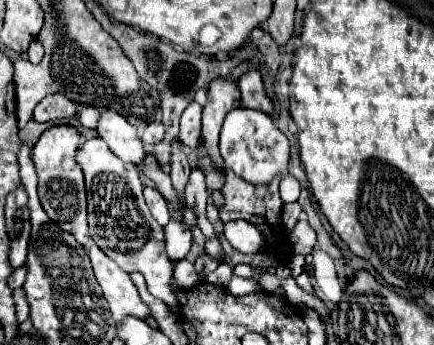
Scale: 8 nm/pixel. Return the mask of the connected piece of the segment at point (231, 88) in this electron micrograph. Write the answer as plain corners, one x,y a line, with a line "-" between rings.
215,77
209,83
209,97
207,97
207,105
203,107
201,137
203,137
203,143
207,143
207,149
211,151
211,159
215,159
217,167
223,167
223,161
219,159
219,149
217,149
221,123
227,111
235,107
239,107
239,89
235,81
229,77

